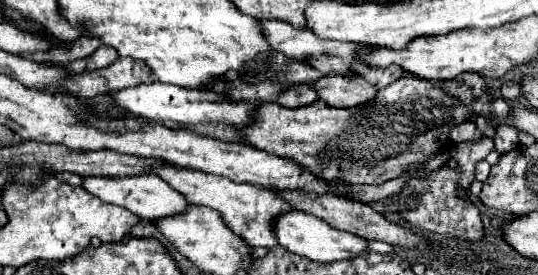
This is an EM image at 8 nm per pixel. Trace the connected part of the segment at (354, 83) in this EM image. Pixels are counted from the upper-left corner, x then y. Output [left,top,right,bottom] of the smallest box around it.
[314,75,378,109]

